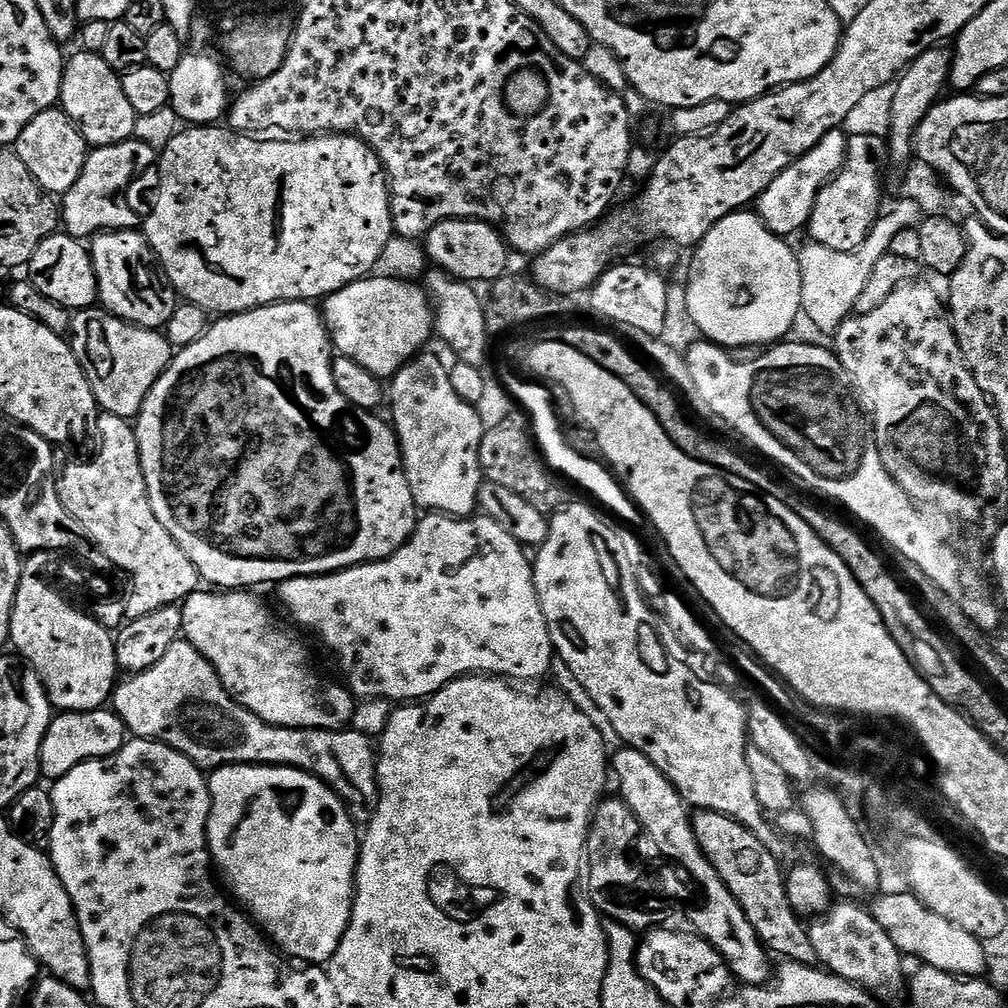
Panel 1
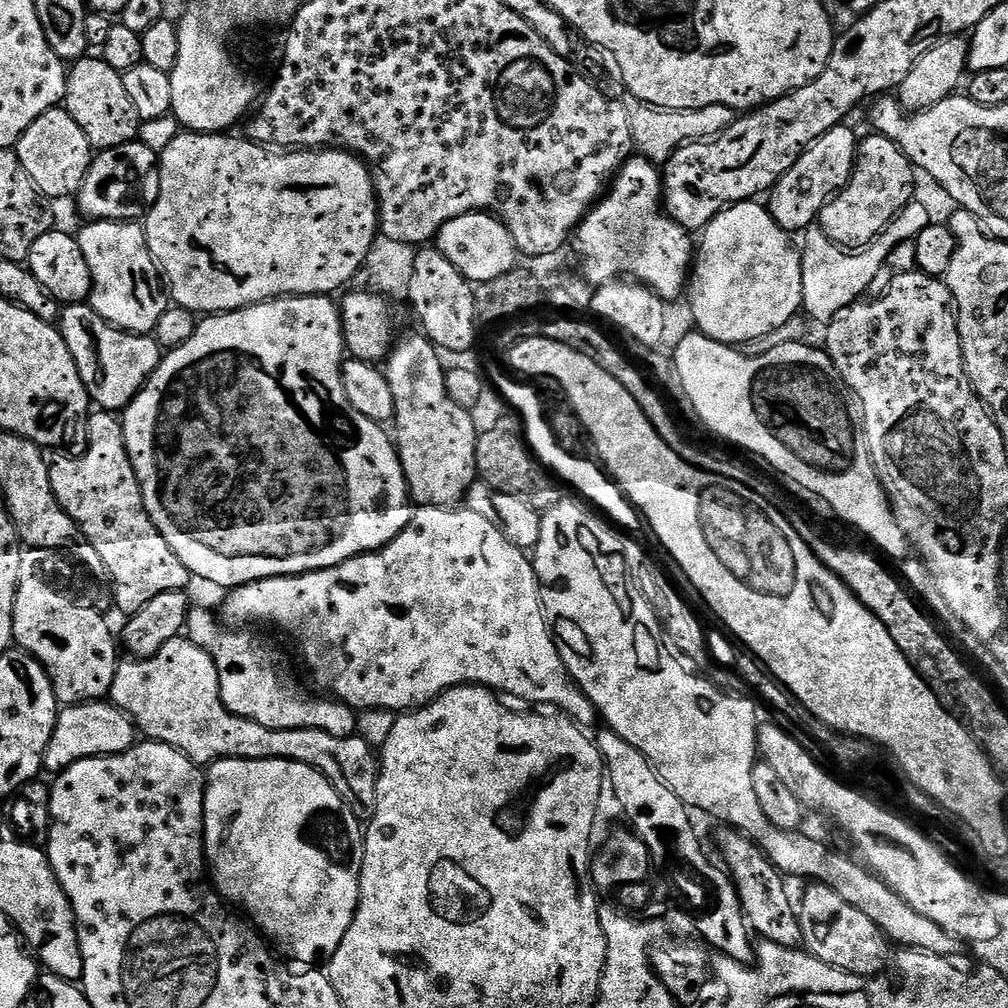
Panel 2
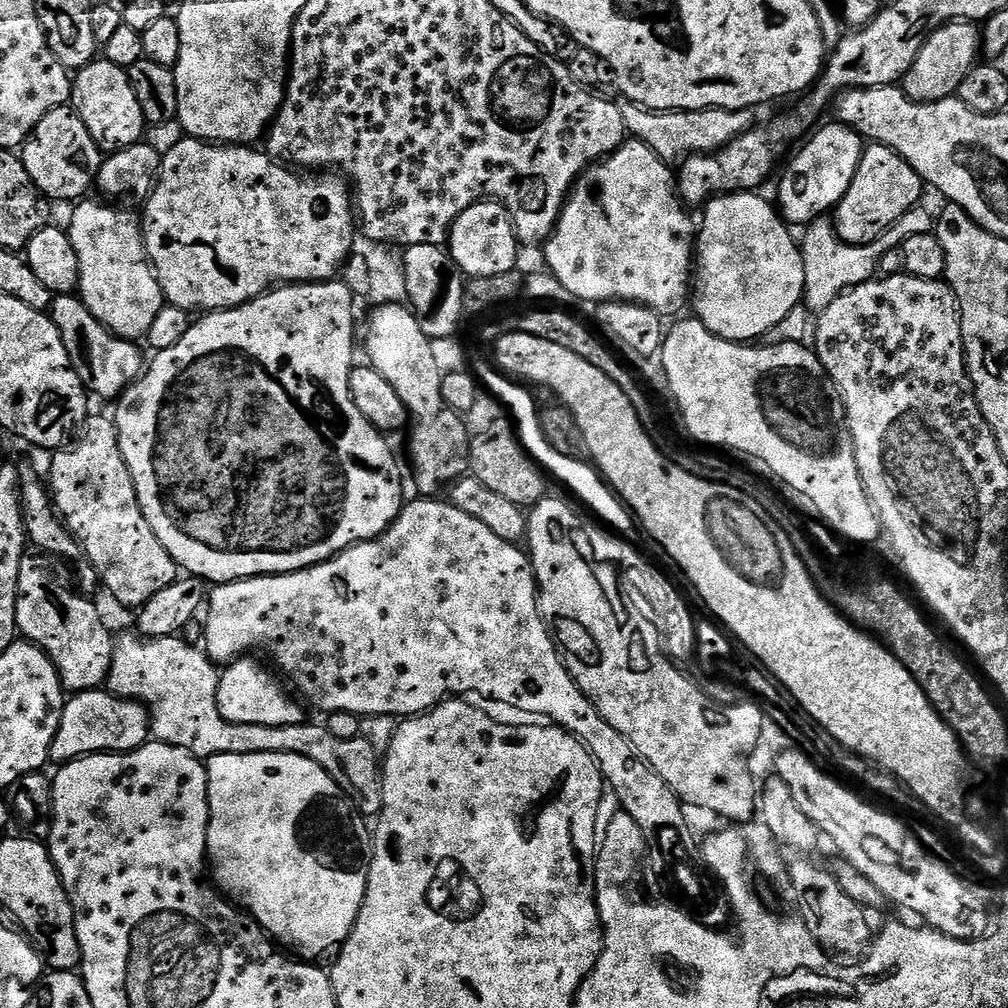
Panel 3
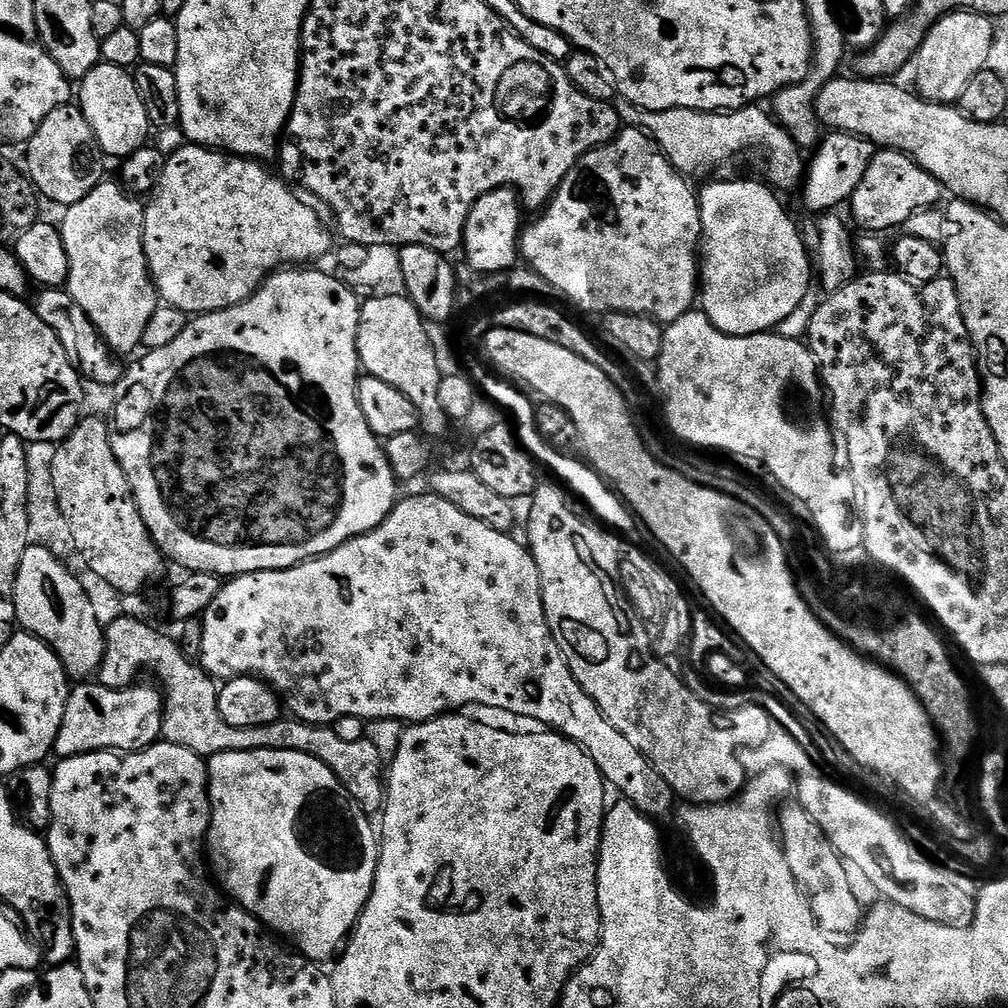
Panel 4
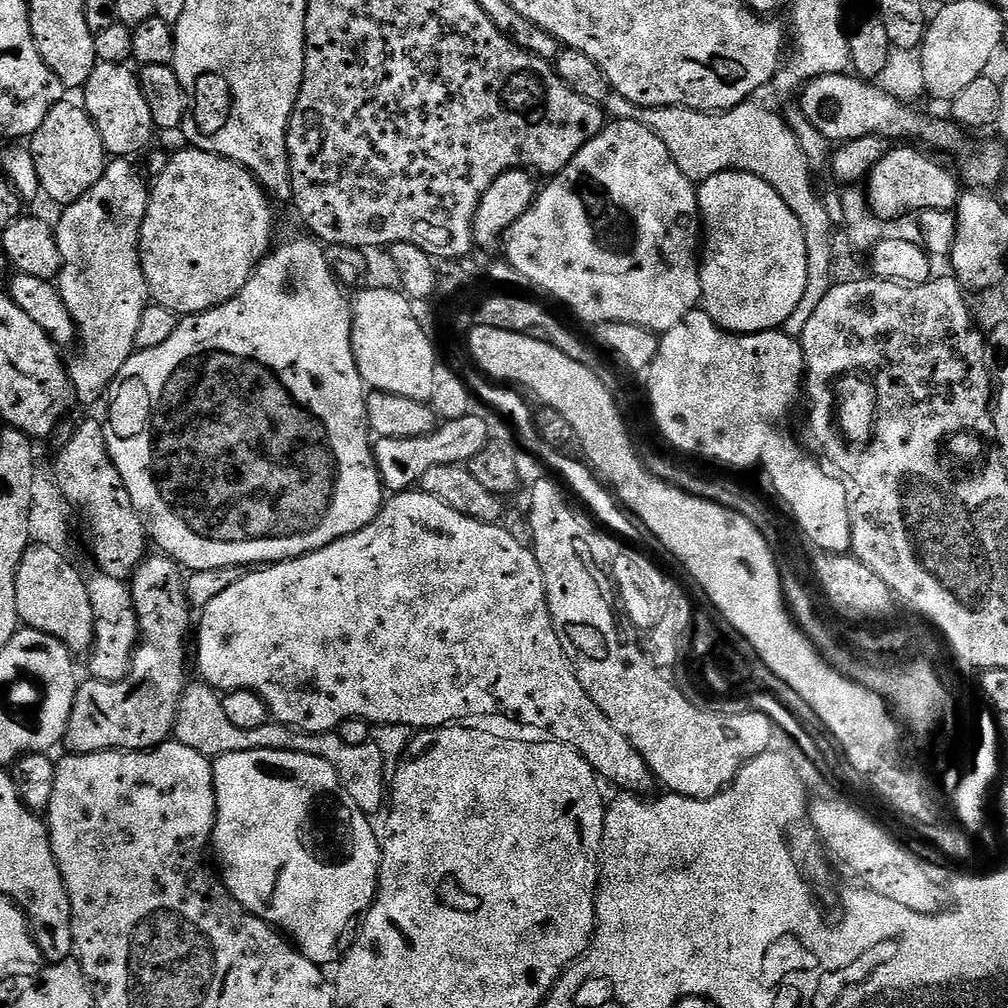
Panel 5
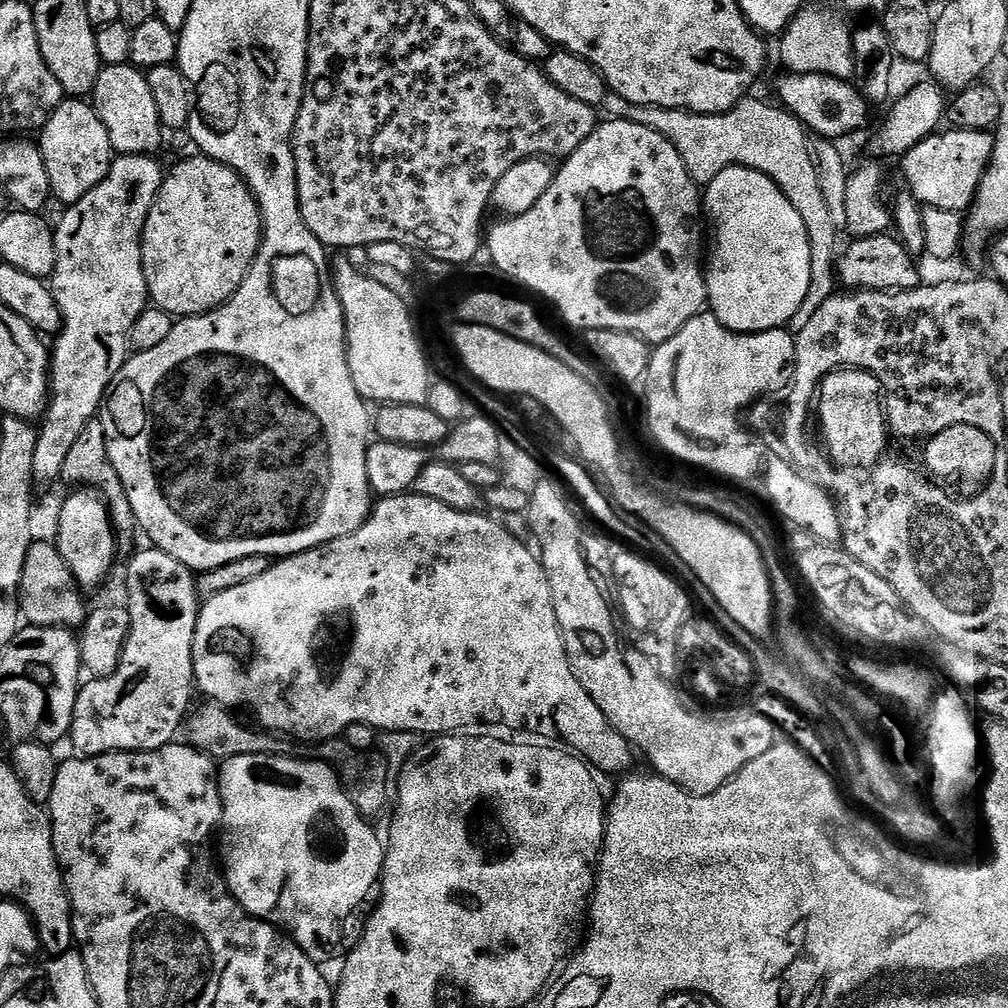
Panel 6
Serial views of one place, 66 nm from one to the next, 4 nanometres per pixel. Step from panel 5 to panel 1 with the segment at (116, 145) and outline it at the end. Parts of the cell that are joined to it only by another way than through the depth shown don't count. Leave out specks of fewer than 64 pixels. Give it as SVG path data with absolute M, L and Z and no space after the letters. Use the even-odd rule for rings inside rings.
M76 50L73 56L67 57L58 104L92 148L114 146L134 137L136 111L126 98L126 90L122 90L120 76L105 62L103 55Z

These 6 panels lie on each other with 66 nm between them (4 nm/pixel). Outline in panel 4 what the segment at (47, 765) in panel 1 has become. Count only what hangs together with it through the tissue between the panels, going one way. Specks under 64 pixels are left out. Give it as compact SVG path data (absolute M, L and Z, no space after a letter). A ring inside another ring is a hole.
M80 682L68 693L66 714L58 730L57 757L81 756L87 752L140 752L161 739L166 696L159 687L137 682L130 688L107 688L99 682Z

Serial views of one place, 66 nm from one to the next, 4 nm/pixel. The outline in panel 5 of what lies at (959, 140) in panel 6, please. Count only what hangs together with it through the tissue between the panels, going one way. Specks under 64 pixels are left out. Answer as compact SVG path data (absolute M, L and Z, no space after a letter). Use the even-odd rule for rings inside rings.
M916 146L893 147L886 158L882 158L882 162L878 162L878 166L874 166L868 173L866 195L869 210L883 222L896 220L907 212L919 214L926 210L952 210L960 201L962 184L957 173L939 164L935 155L919 150L924 151Z

